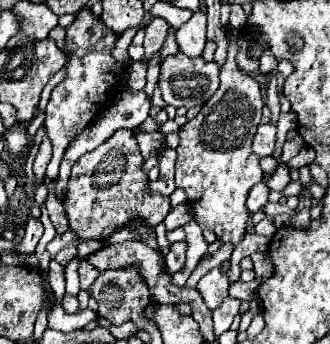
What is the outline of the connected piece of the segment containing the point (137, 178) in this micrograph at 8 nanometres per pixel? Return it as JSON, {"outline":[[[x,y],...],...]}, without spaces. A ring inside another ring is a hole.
{"outline":[[[118,130],[108,142],[78,158],[72,166],[68,192],[64,198],[64,212],[70,230],[78,236],[74,246],[56,254],[56,260],[66,266],[78,256],[78,244],[86,240],[106,240],[116,230],[128,226],[132,220],[142,220],[148,226],[160,224],[170,212],[170,198],[148,190],[148,174],[142,170],[144,158],[138,150],[136,138],[130,130]]]}

